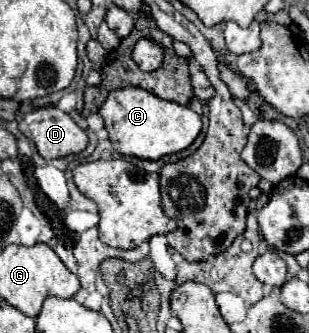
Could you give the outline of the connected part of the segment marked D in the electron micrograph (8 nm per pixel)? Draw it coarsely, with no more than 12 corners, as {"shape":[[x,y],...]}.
{"shape":[[59,108],[23,114],[45,160],[77,154],[87,134]]}

